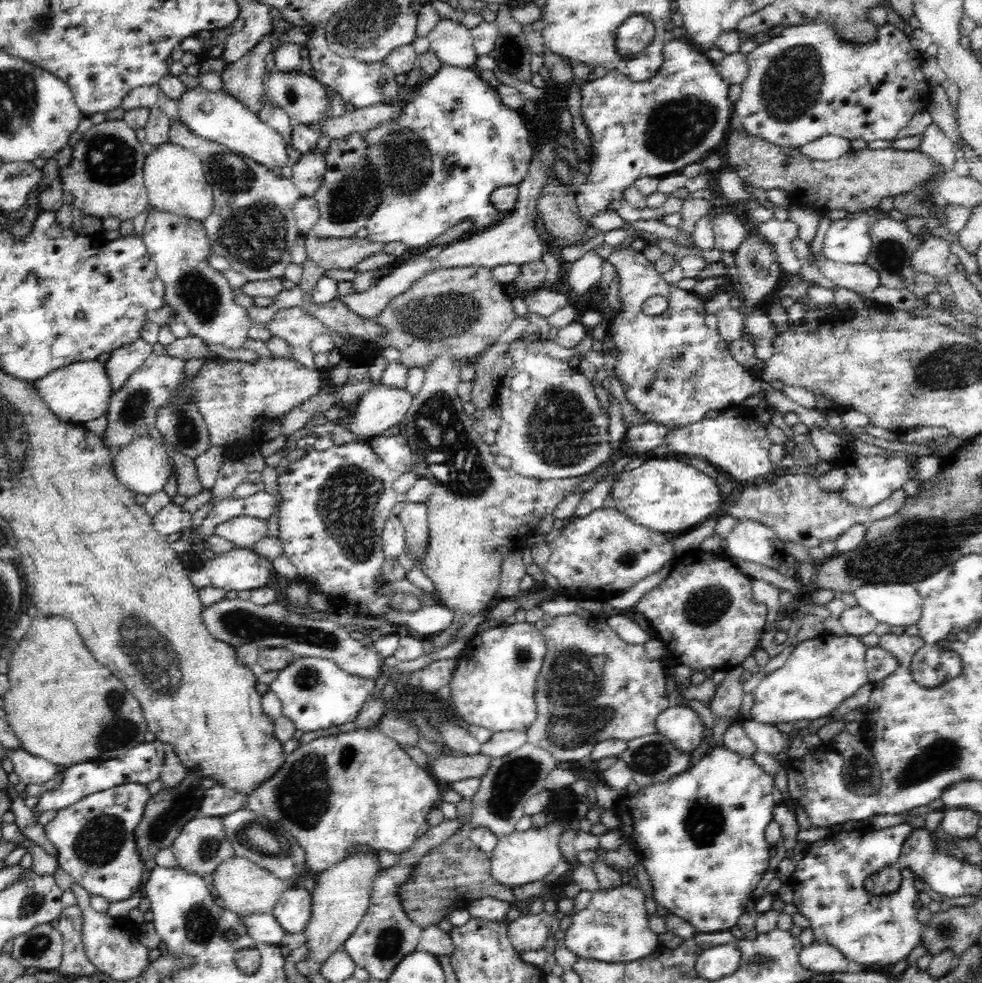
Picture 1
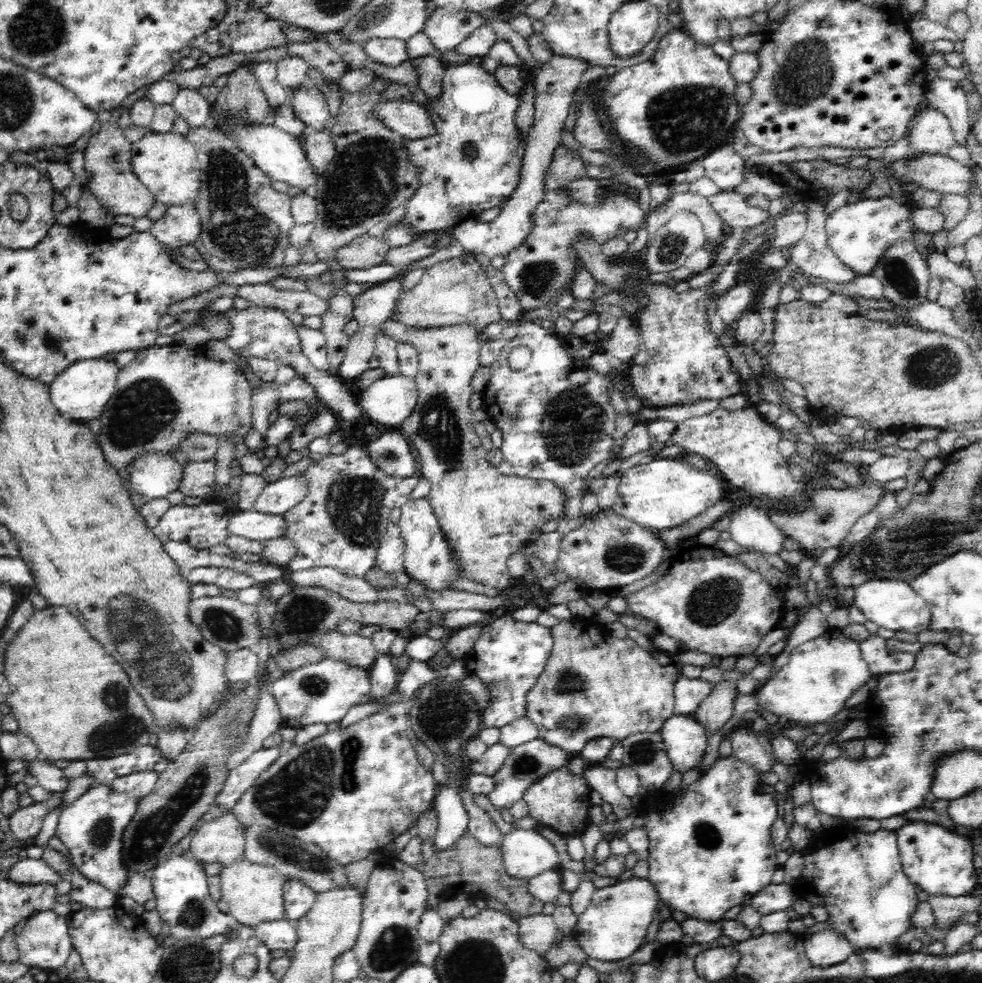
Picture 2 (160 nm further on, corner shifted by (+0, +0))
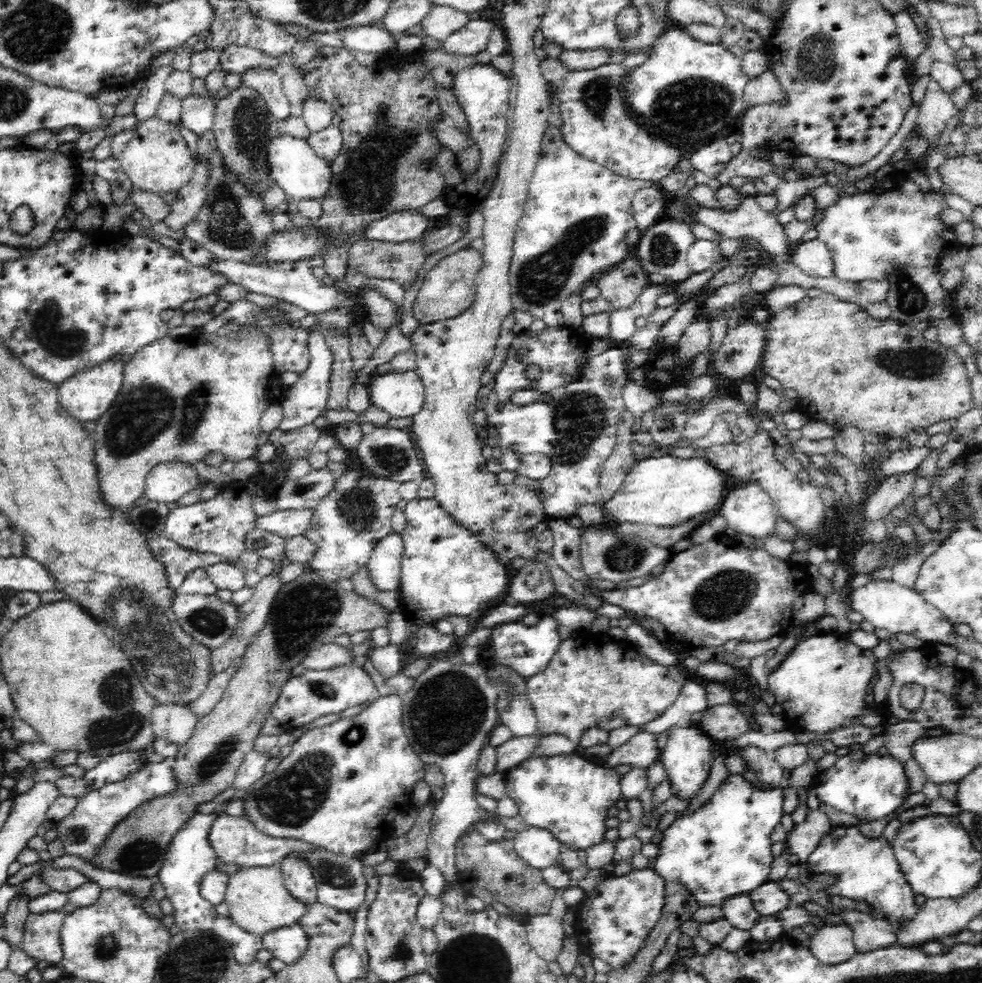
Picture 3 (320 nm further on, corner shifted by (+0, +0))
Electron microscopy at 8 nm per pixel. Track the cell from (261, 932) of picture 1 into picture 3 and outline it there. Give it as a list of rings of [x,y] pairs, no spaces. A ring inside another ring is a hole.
[[[300,923],[283,925],[282,928],[271,929],[262,934],[263,948],[269,950],[274,958],[285,962],[286,965],[298,960],[306,949],[306,931]]]

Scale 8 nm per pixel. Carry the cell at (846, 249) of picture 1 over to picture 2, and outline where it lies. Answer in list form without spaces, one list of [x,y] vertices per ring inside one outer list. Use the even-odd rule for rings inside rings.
[[[866,198],[851,204],[845,203],[832,212],[825,223],[827,245],[852,272],[870,275],[880,256],[898,240],[914,240],[917,230],[912,223],[913,210],[900,204],[896,198]]]

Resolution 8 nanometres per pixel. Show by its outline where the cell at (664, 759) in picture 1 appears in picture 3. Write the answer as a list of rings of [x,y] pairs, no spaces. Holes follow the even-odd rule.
[[[649,732],[635,734],[626,744],[612,749],[607,756],[606,766],[617,767],[626,764],[647,770],[658,758],[657,735]]]

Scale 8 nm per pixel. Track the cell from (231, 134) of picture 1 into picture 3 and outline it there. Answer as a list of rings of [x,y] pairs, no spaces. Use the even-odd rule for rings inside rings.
[[[278,135],[270,140],[268,146],[268,161],[271,177],[286,193],[289,200],[319,200],[327,196],[331,188],[331,164],[320,159],[308,145],[305,138],[290,135]]]

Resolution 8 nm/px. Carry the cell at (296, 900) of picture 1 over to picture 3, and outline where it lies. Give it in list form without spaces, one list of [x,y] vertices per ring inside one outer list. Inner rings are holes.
[[[295,853],[287,855],[280,866],[284,884],[295,902],[309,907],[317,902],[317,886],[310,863],[301,860]]]

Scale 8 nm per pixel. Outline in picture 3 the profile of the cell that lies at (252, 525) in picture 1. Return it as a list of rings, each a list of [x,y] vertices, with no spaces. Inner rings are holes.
[[[311,508],[277,510],[268,516],[256,518],[254,528],[266,530],[289,539],[306,532],[310,520]]]

